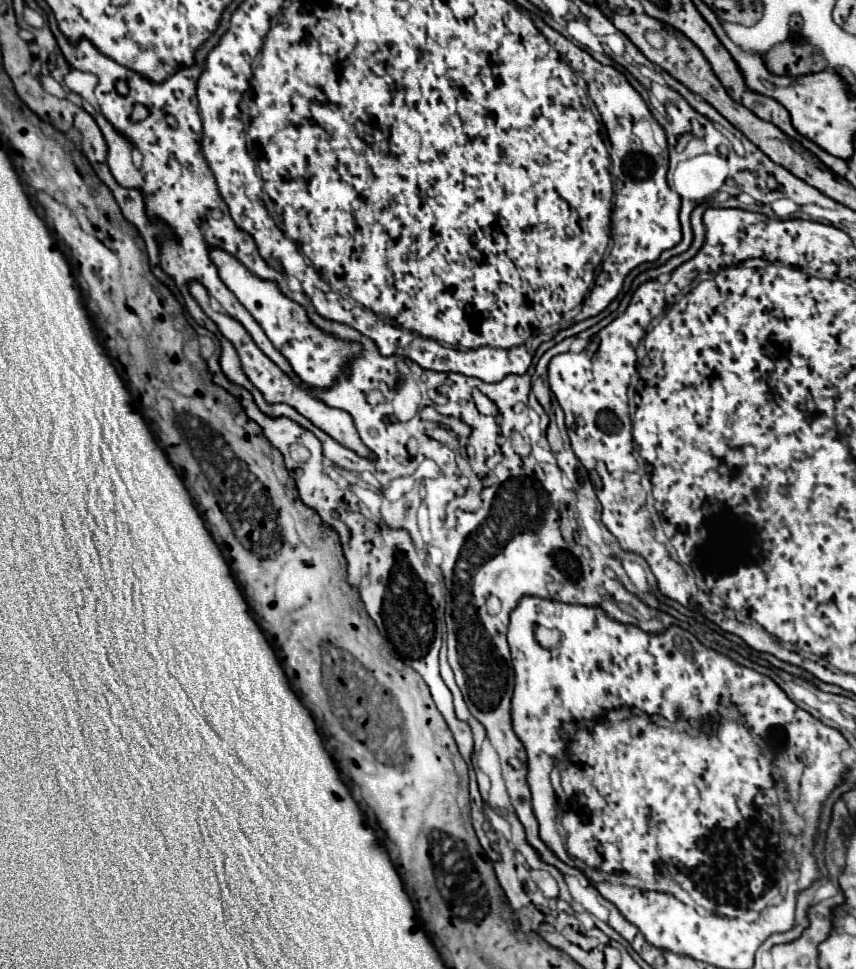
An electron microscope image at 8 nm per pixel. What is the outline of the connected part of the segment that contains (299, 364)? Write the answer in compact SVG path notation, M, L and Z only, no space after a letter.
M212 248L210 250L212 260L216 260L220 278L224 284L234 292L234 296L240 300L240 304L256 318L256 322L262 326L270 342L288 358L292 370L308 384L308 386L318 386L318 388L328 388L334 384L338 378L342 366L356 354L360 354L360 344L350 344L342 342L330 334L324 334L316 326L310 324L304 308L290 298L286 298L274 282L266 282L256 278L242 266L234 256L230 256L224 250Z

